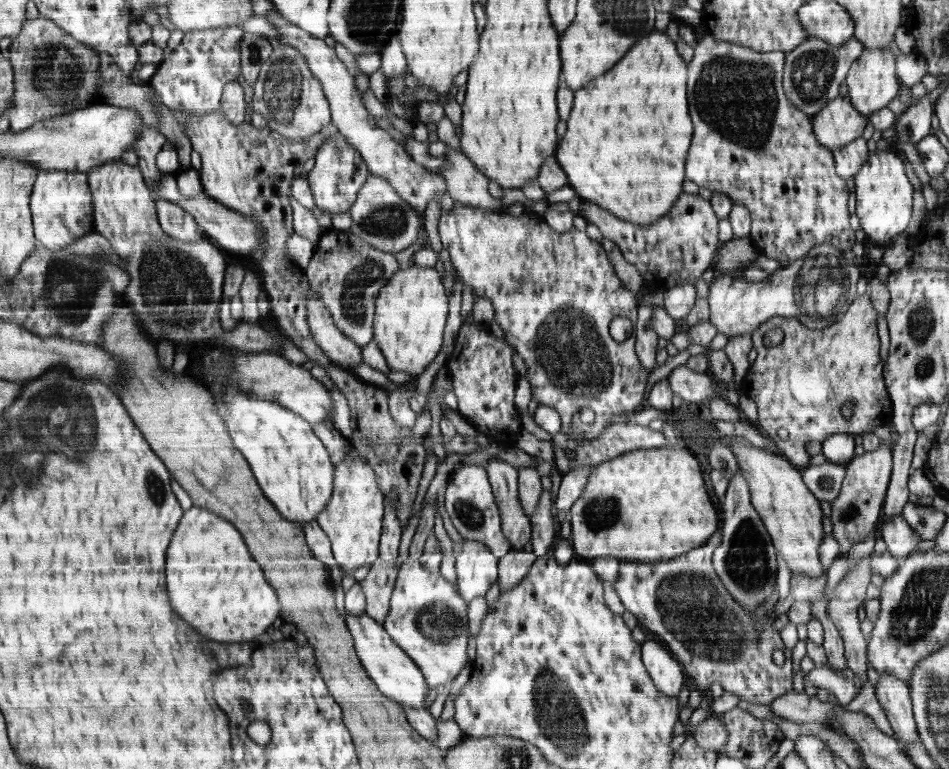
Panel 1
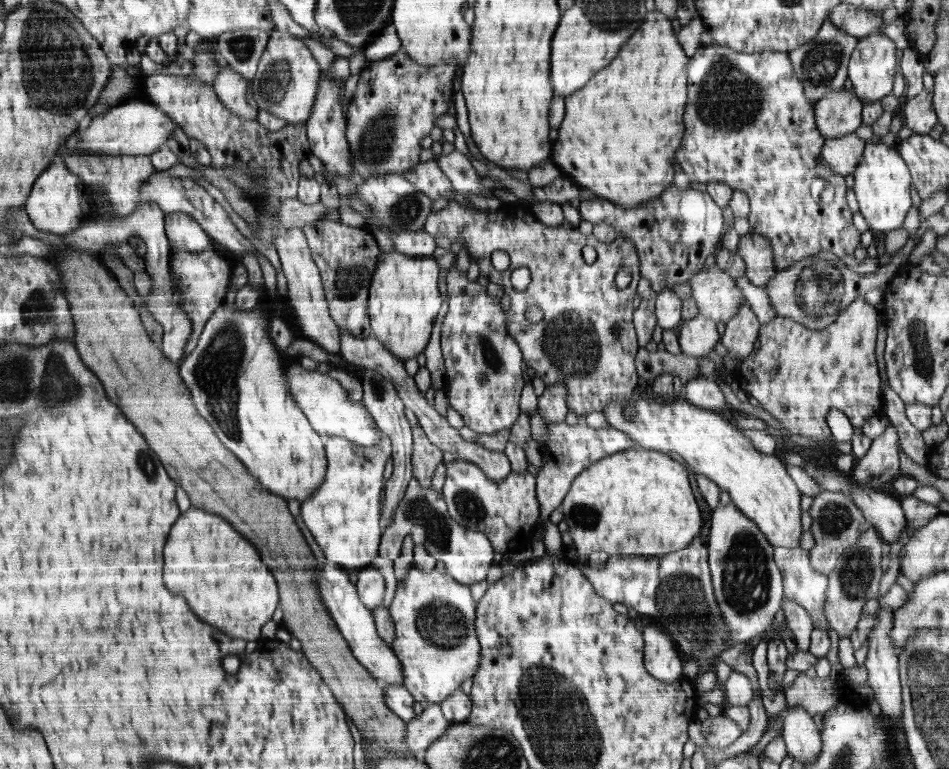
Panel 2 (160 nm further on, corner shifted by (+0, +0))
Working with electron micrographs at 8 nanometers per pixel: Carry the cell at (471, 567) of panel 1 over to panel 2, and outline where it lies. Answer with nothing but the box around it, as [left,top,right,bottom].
[379,477,494,586]

